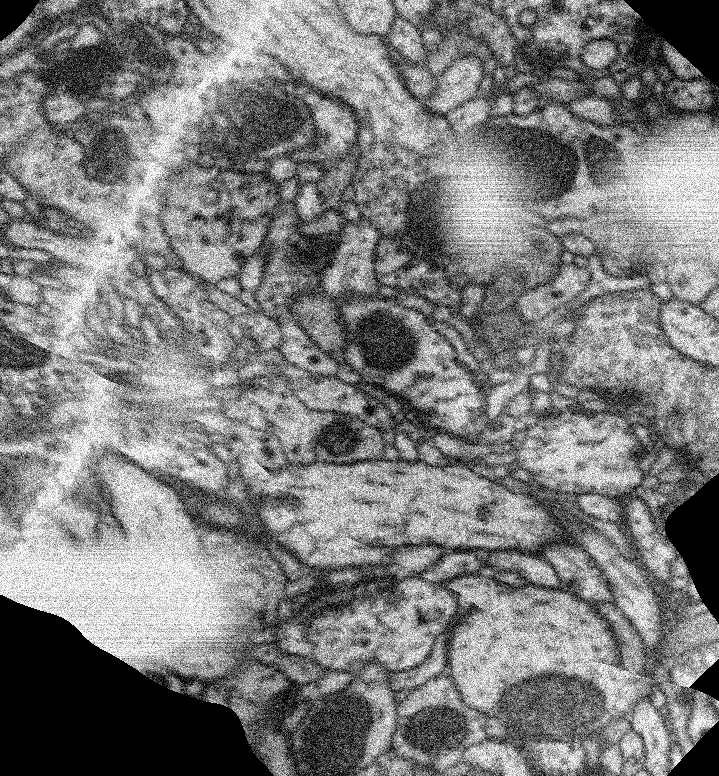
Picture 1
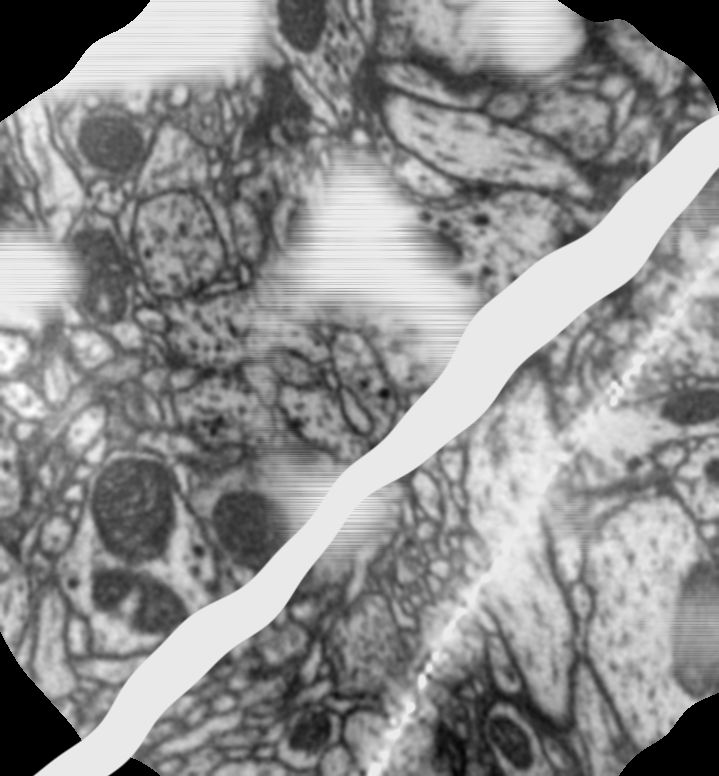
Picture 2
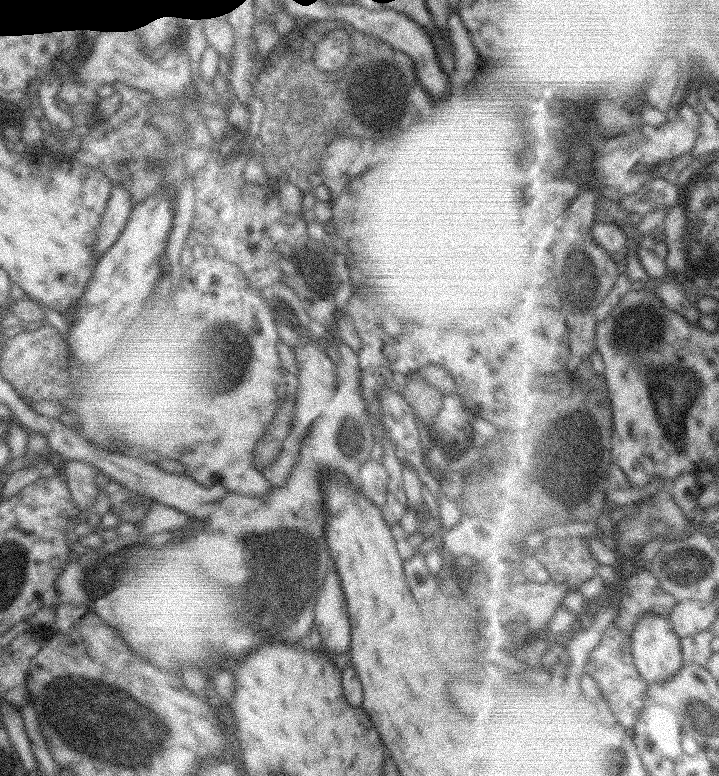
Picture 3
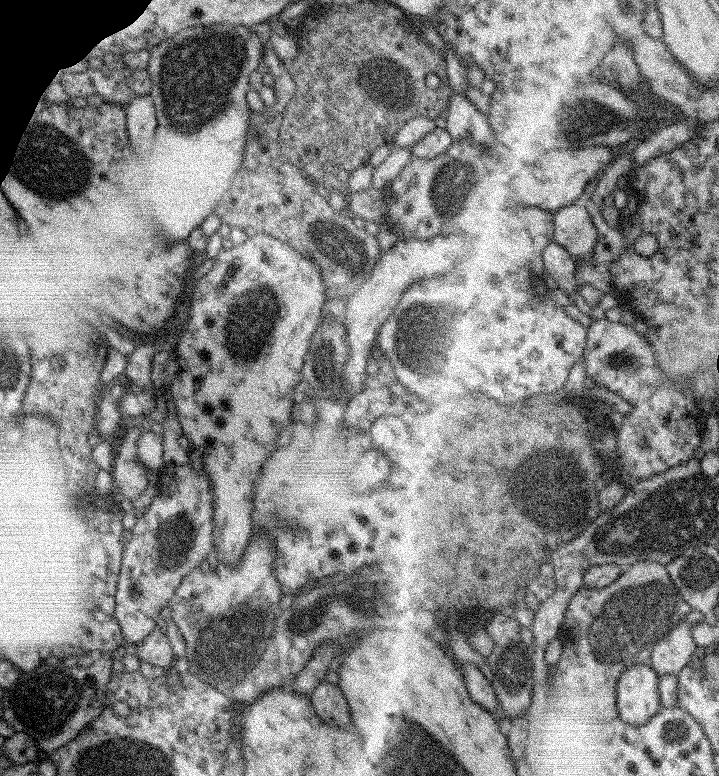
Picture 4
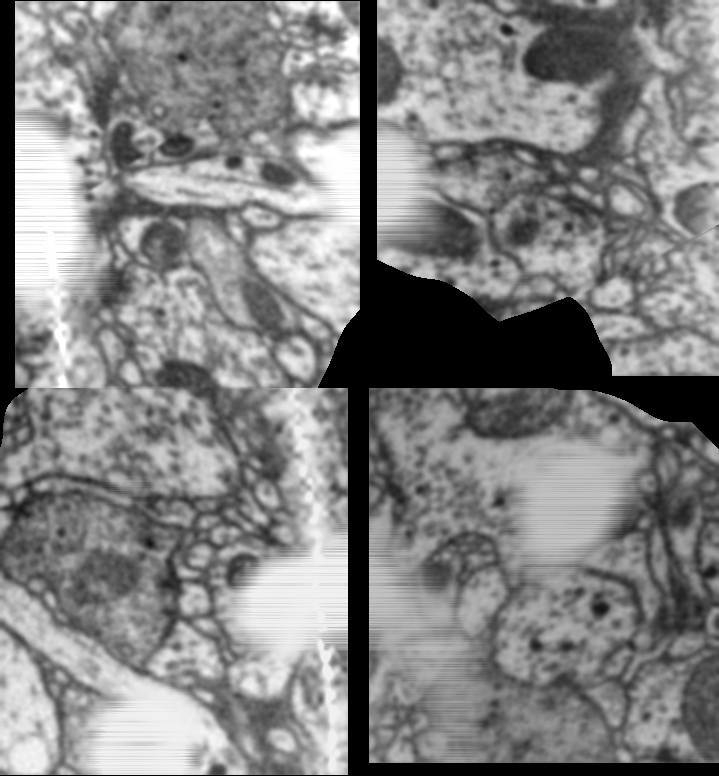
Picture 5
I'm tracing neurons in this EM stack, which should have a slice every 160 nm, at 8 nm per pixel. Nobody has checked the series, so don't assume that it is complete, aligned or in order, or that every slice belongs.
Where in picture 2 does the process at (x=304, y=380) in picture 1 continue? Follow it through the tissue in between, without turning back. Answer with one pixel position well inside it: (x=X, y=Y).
(x=356, y=369)

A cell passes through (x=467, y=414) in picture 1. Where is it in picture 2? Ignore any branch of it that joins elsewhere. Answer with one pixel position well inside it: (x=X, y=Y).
(x=315, y=416)

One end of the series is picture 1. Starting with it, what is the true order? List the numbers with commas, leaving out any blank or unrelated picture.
1, 2, 3, 4, 5

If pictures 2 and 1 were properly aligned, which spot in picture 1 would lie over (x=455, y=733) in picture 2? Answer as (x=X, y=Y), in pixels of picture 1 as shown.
(x=695, y=451)

